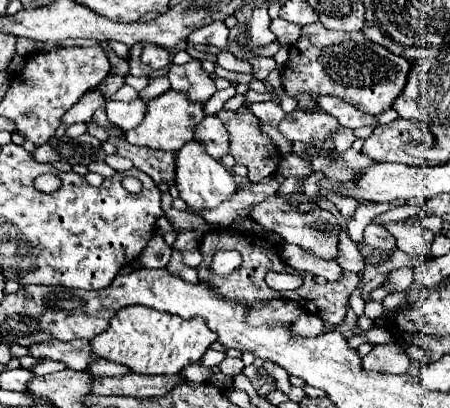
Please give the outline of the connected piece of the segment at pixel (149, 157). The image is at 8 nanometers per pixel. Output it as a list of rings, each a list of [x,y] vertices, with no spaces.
[[[105,107],[94,111],[94,121],[108,133],[108,143],[112,143],[116,147],[116,153],[120,157],[126,157],[134,163],[136,169],[144,171],[146,175],[150,175],[154,179],[154,183],[158,185],[160,181],[170,183],[174,179],[174,153],[172,151],[154,151],[150,147],[136,147],[130,145],[124,139],[124,131],[120,127],[114,127],[108,117],[106,117]]]

